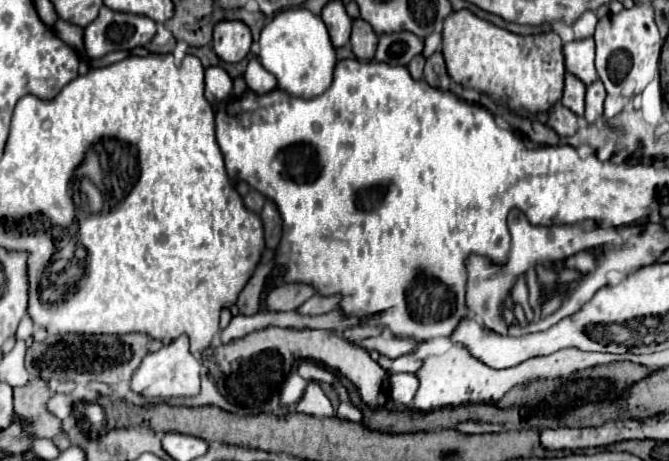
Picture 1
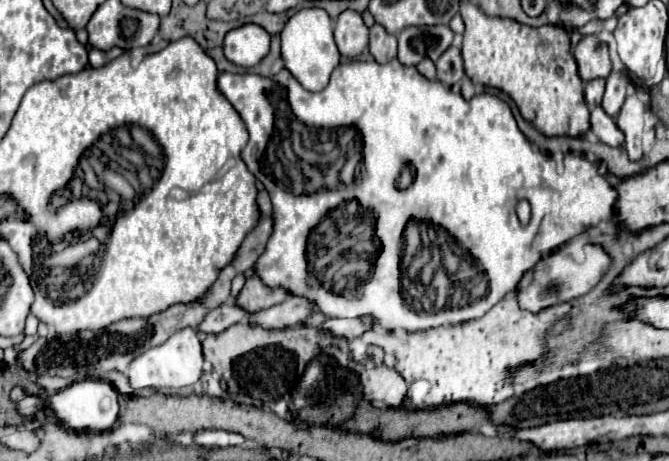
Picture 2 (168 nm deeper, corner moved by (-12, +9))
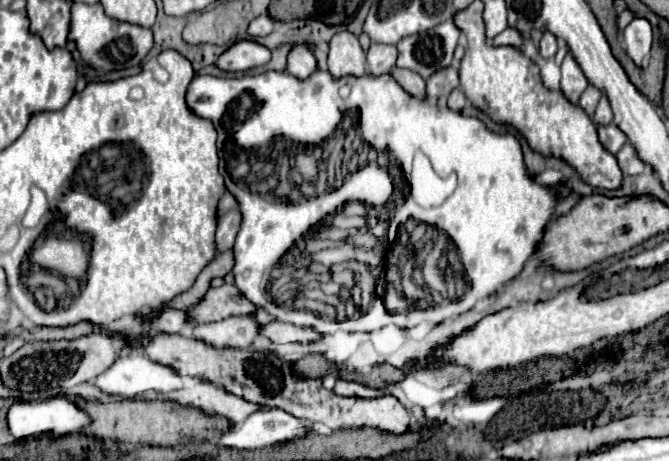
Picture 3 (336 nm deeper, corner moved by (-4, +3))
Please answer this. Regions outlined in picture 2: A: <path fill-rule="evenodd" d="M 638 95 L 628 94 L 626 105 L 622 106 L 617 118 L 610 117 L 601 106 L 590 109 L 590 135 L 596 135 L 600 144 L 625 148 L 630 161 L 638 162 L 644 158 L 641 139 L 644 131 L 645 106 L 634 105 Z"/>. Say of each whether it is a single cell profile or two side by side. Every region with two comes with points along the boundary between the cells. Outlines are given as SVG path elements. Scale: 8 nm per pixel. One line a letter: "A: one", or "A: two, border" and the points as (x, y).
A: two, border (616, 119), (617, 126), (623, 132), (624, 146)

